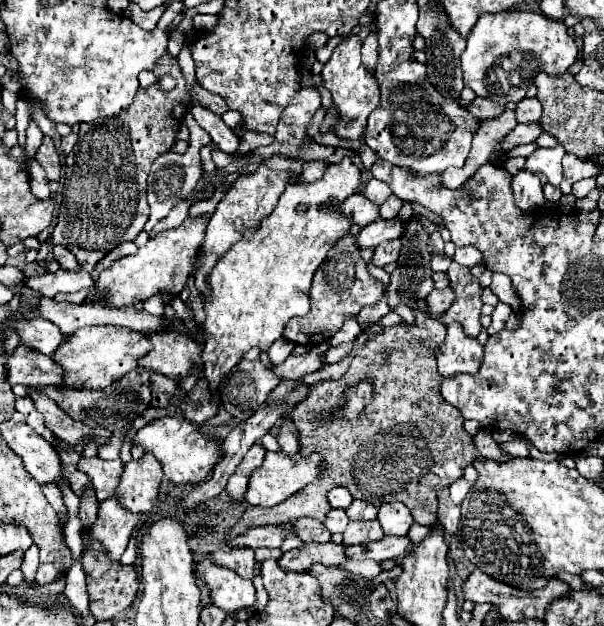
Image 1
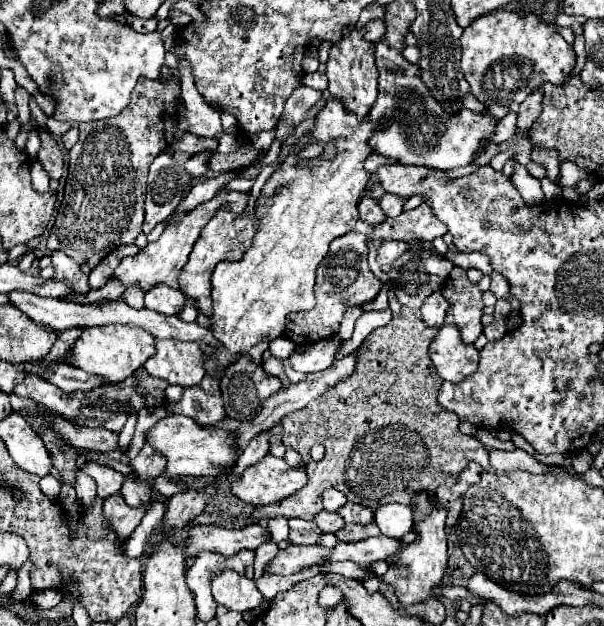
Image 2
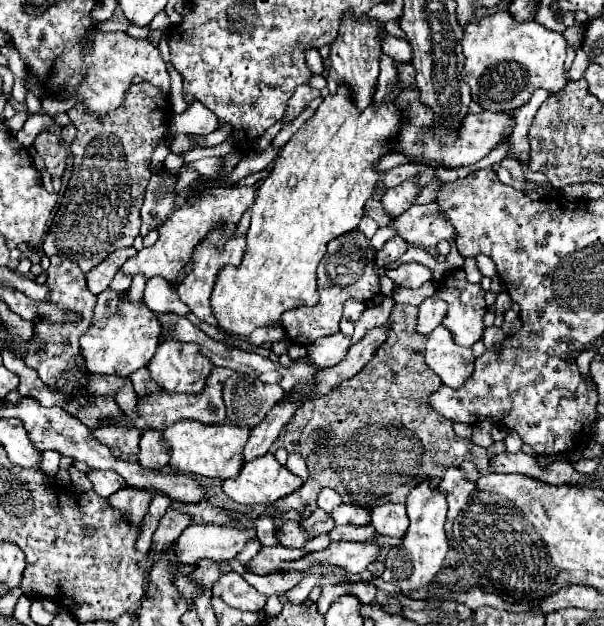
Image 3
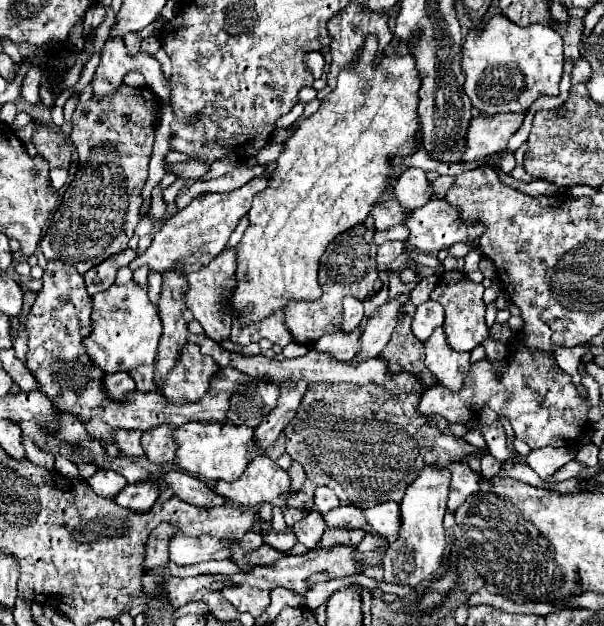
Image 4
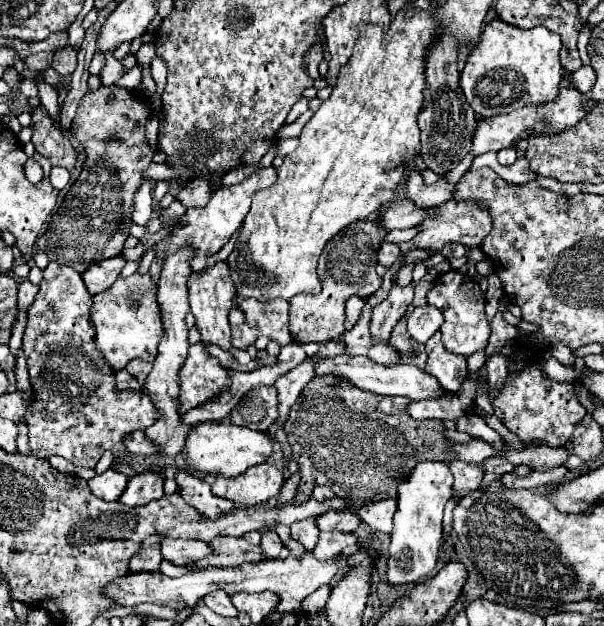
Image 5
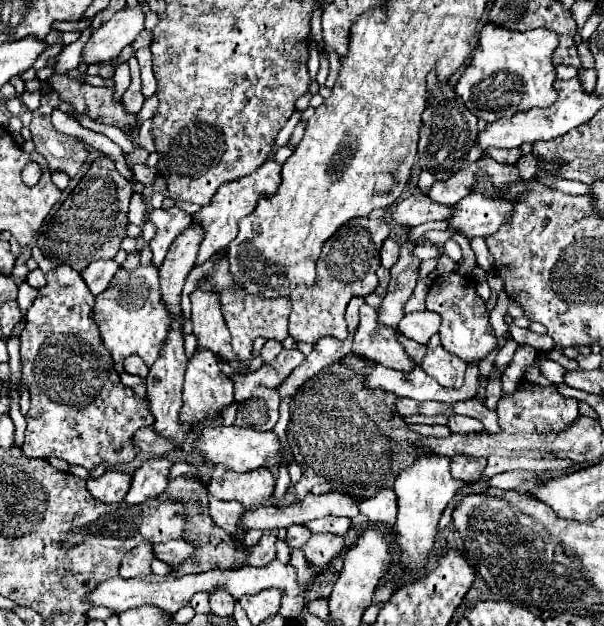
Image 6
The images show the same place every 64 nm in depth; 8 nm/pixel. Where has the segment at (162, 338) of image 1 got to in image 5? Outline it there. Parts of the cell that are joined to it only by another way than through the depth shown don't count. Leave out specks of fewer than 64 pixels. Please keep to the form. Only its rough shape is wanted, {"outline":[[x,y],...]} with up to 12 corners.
{"outline":[[202,342],[188,352],[180,370],[184,414],[224,388],[228,372]]}

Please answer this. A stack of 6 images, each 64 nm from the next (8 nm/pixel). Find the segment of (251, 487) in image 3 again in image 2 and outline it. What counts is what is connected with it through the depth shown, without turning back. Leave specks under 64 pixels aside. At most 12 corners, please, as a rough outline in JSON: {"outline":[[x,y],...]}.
{"outline":[[266,454],[230,492],[266,506],[306,486],[304,468]]}

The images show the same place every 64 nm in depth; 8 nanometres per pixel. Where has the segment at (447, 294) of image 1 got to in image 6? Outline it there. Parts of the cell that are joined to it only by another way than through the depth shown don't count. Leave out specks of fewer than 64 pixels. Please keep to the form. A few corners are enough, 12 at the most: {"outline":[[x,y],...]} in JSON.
{"outline":[[436,312],[406,314],[402,336],[428,344],[440,328]]}

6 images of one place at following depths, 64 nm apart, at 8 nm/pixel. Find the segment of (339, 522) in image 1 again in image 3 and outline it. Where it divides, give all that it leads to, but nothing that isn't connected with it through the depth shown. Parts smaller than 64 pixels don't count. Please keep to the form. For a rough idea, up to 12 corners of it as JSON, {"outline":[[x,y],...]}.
{"outline":[[318,508],[300,526],[316,538],[334,528],[324,510]]}

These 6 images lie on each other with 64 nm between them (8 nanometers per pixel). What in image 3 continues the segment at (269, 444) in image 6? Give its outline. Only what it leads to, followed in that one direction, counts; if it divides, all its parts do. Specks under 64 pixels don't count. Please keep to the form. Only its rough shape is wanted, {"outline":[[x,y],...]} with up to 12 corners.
{"outline":[[182,420],[164,430],[174,472],[236,478],[250,428]]}

